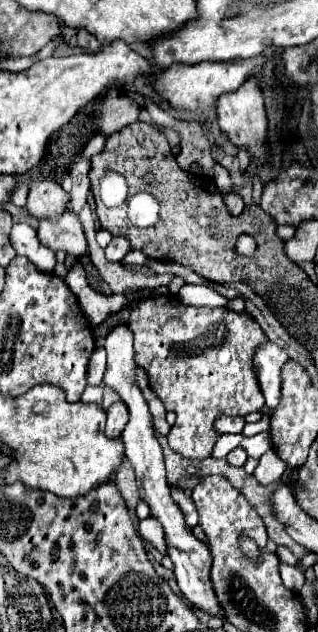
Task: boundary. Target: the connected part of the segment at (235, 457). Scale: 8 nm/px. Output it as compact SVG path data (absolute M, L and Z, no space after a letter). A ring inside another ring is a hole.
M234 448L234 450L228 452L228 456L226 456L226 462L228 462L230 466L244 466L246 460L248 460L248 456L246 456L244 448Z

